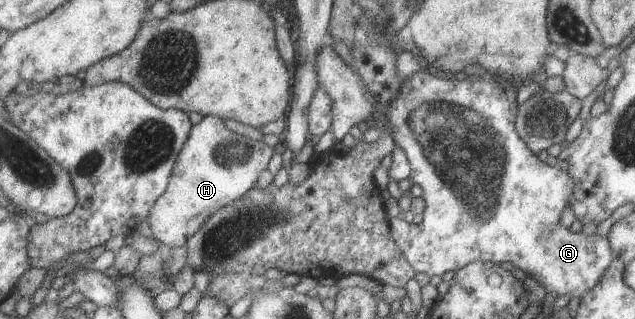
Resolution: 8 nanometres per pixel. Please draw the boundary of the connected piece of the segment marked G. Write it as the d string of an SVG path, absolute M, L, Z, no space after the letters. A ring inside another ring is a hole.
M333 46L322 47L317 63L320 87L325 87L334 99L330 142L341 141L353 127L363 128L369 122L381 125L381 131L389 130L397 147L407 152L413 169L410 179L424 191L426 211L419 225L392 220L392 236L417 273L441 276L447 271L457 273L474 262L499 265L509 262L513 268L541 283L545 292L556 295L560 302L572 297L580 299L599 282L599 277L614 257L609 241L601 235L585 235L581 231L573 233L559 225L559 213L565 209L567 197L571 197L575 189L575 181L562 169L541 162L526 142L517 136L513 121L519 83L499 81L498 78L477 80L474 77L451 81L428 71L419 71L403 79L396 98L383 101L362 75L339 57Z

